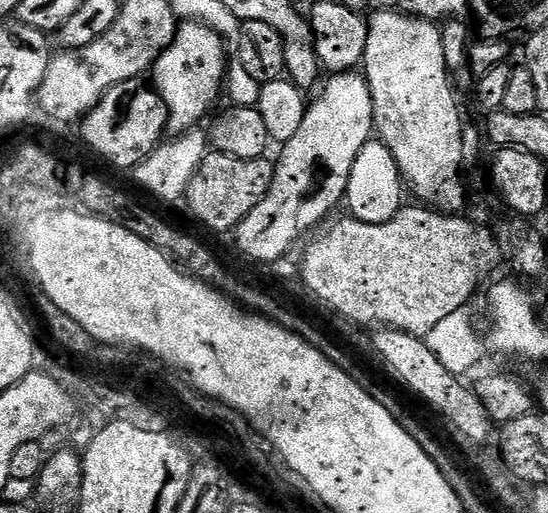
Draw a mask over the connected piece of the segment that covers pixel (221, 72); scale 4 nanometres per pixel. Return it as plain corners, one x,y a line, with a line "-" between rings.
185,21
178,26
171,45
153,64
151,83
161,94
169,111
167,131
170,136
178,137
193,128
200,128
210,118
209,110
216,105
217,98
223,95
231,66
231,59
225,56
225,46
226,40
206,23

